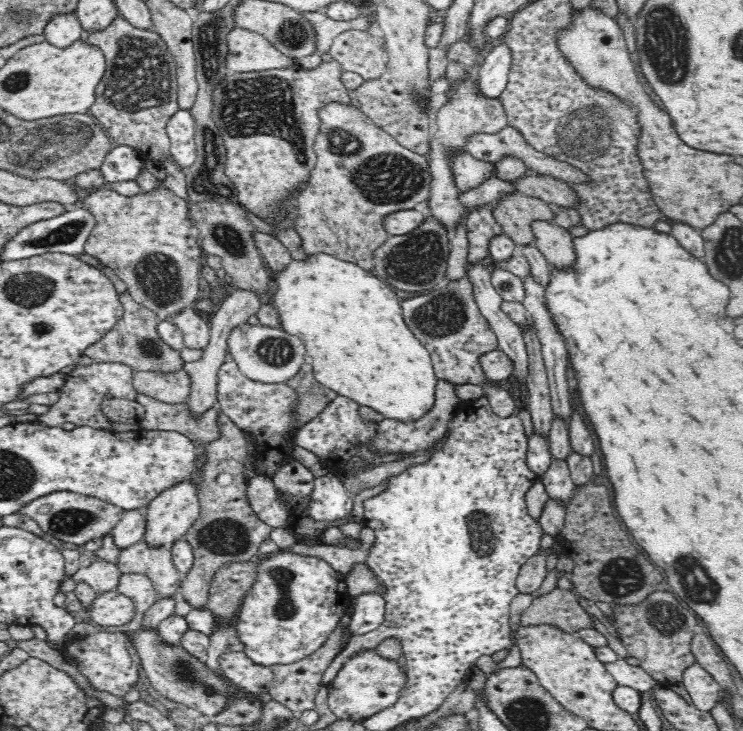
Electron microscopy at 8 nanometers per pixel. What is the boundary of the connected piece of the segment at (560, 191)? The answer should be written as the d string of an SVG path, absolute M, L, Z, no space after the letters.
M533 170L532 174L525 174L514 180L506 180L512 183L516 190L524 193L526 196L535 196L541 198L550 204L566 206L567 208L576 208L578 197L574 193L574 187L558 178L540 174Z

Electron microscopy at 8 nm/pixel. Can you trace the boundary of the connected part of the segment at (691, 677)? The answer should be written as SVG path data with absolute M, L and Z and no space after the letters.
M698 663L684 671L682 684L698 710L708 712L718 708L718 702L722 698L720 685Z

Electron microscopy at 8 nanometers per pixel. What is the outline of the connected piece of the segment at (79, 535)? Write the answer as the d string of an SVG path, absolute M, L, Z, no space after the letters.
M59 491L46 494L46 497L38 498L22 506L18 513L34 519L38 526L42 527L45 533L62 542L84 545L88 540L103 538L110 530L116 526L120 520L120 514L124 510L109 502L86 496L84 494L72 493L69 491Z

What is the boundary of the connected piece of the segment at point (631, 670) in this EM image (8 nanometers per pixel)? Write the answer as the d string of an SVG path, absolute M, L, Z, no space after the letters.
M619 658L616 662L604 662L603 665L618 685L631 686L639 692L647 692L659 685L642 667L629 665L625 658Z

